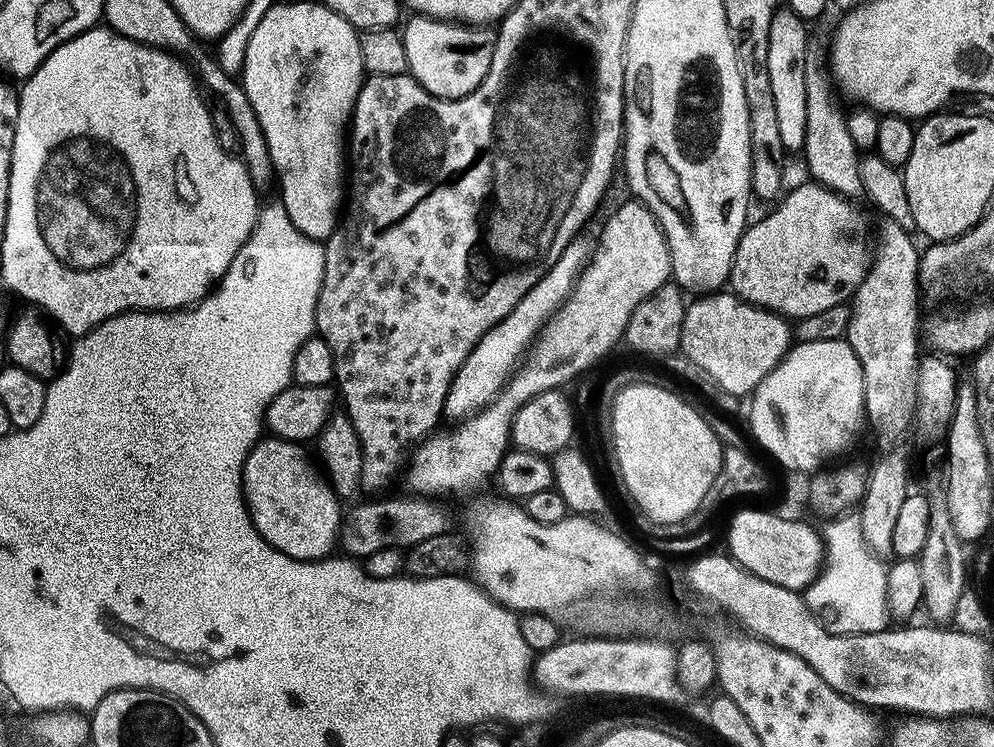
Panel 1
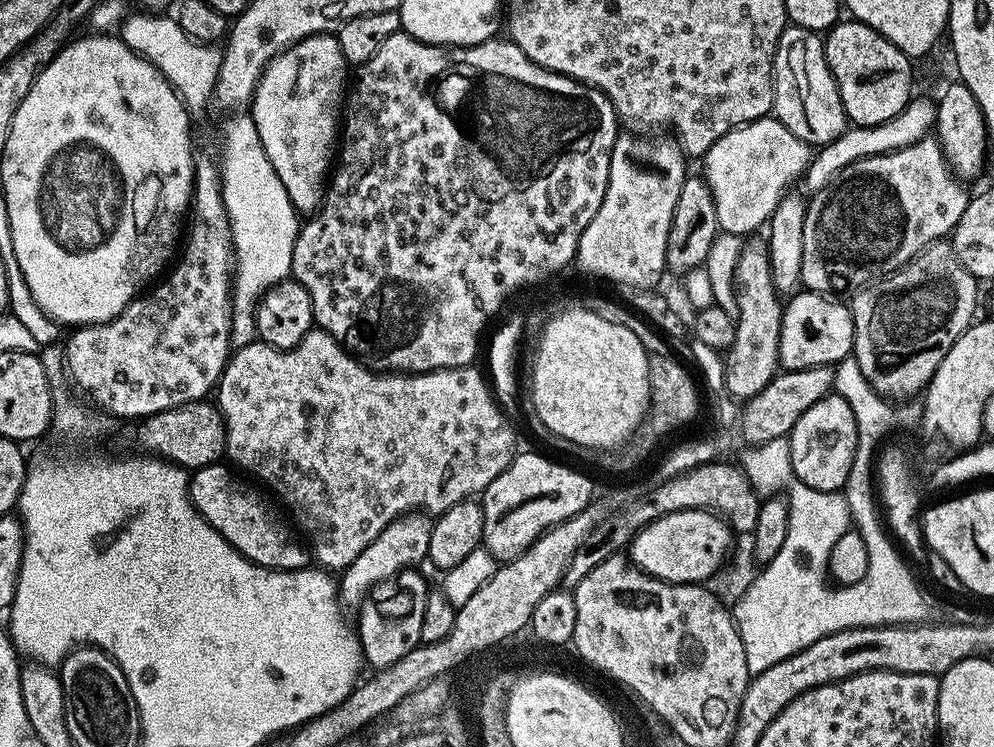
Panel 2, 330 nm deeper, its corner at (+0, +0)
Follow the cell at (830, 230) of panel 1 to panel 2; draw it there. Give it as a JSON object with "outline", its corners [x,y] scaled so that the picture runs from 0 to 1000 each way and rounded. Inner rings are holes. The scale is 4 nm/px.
{"outline":[[[929,185],[902,203],[872,209],[851,222],[812,269],[813,292],[807,303],[805,380],[814,391],[852,392],[900,364],[931,327],[953,317],[961,305],[976,266],[976,257],[965,245],[969,246],[954,224],[946,189],[941,185]]]}

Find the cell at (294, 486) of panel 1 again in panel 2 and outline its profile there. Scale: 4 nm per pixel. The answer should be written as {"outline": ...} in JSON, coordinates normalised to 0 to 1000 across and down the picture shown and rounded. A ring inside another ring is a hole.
{"outline":[[[218,618],[198,627],[192,633],[189,660],[199,688],[203,688],[203,693],[207,693],[207,699],[211,699],[211,704],[215,704],[215,710],[219,710],[219,715],[223,715],[223,720],[235,731],[235,736],[239,736],[255,755],[275,763],[311,759],[311,735],[294,724],[291,697],[286,697],[278,687],[277,677],[261,659],[261,652],[253,653],[247,644],[236,637],[238,633],[232,625],[224,627],[223,622],[224,620]]]}

